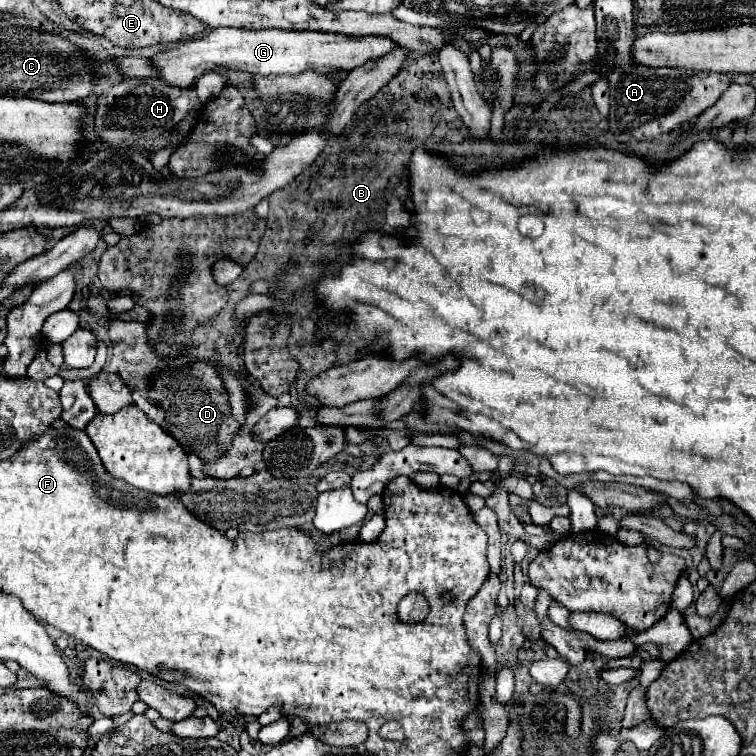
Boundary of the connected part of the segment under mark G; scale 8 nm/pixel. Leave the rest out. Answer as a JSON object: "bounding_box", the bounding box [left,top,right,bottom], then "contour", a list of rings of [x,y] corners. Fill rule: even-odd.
{"bounding_box":[148,27,372,89],"contour":[[[218,27],[176,49],[158,51],[148,63],[158,73],[160,81],[170,87],[188,89],[208,71],[224,73],[228,69],[238,69],[258,75],[300,75],[304,71],[316,71],[318,75],[330,77],[340,69],[350,73],[368,61],[372,61],[372,35],[354,37],[318,31],[250,31]]]}

